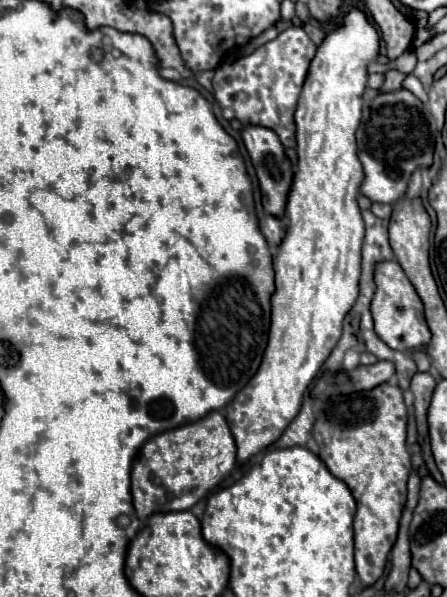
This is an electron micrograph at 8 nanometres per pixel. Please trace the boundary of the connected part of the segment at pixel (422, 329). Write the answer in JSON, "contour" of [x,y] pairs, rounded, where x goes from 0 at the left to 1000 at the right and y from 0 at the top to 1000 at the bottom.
{"contour":[[[888,437],[848,441],[839,447],[839,474],[843,474],[843,487],[839,487],[839,497],[834,497],[834,508],[830,508],[839,558],[875,585],[888,585],[888,588],[902,588],[902,591],[946,588],[955,581],[955,575],[964,571],[964,554],[960,554],[955,538],[951,538],[946,508],[942,508],[928,481],[911,467],[906,454],[897,451],[897,444]]]}

